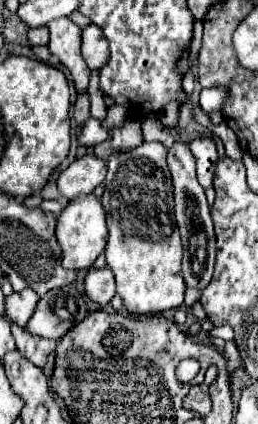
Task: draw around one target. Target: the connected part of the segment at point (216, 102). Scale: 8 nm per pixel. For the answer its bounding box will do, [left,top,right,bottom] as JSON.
[200,89,228,113]

